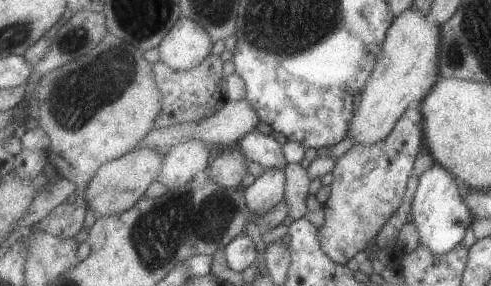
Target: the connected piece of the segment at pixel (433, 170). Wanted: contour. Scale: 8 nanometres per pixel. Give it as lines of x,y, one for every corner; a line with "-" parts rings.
434,163
420,176
412,204
410,212
419,232
419,243
427,246
433,254
443,254
457,246
475,220
459,193
457,176
439,163

